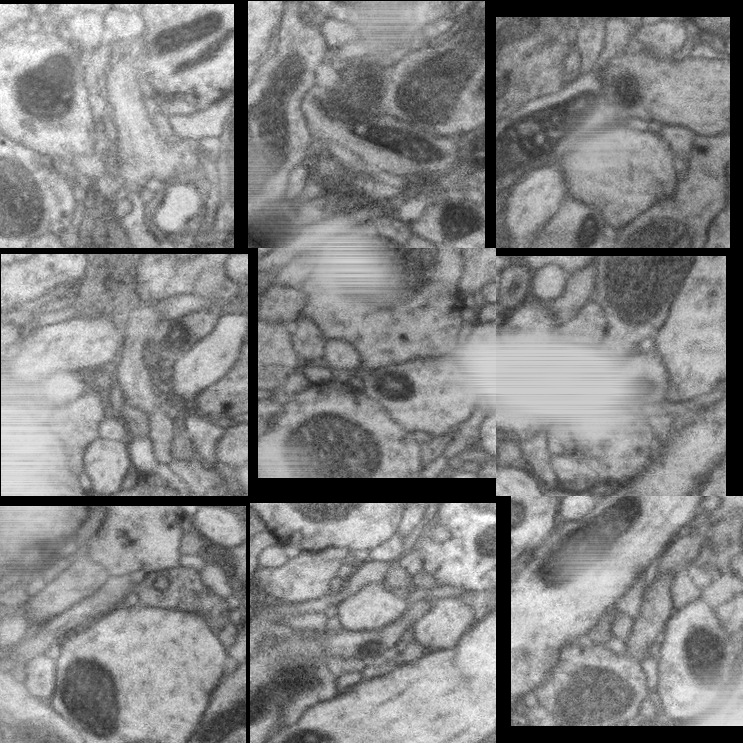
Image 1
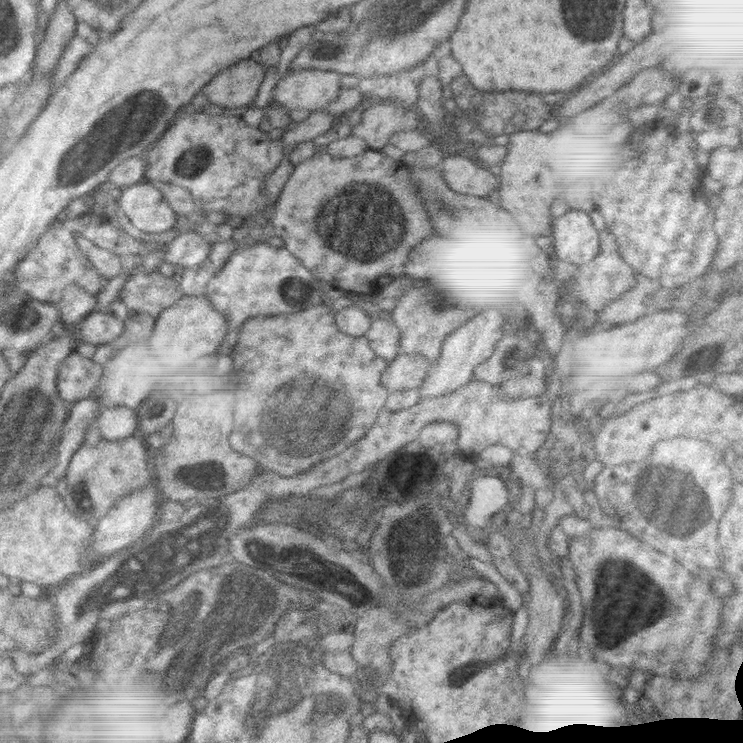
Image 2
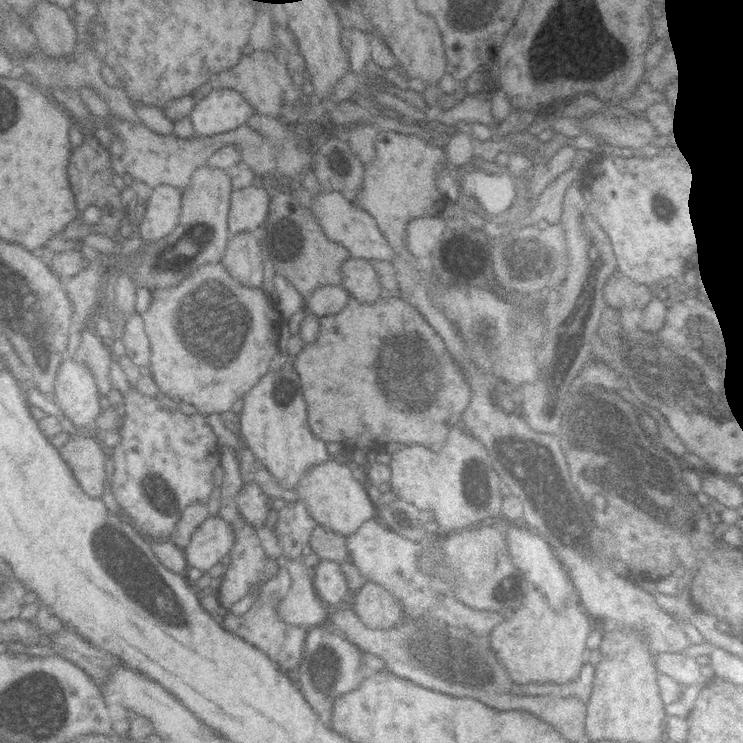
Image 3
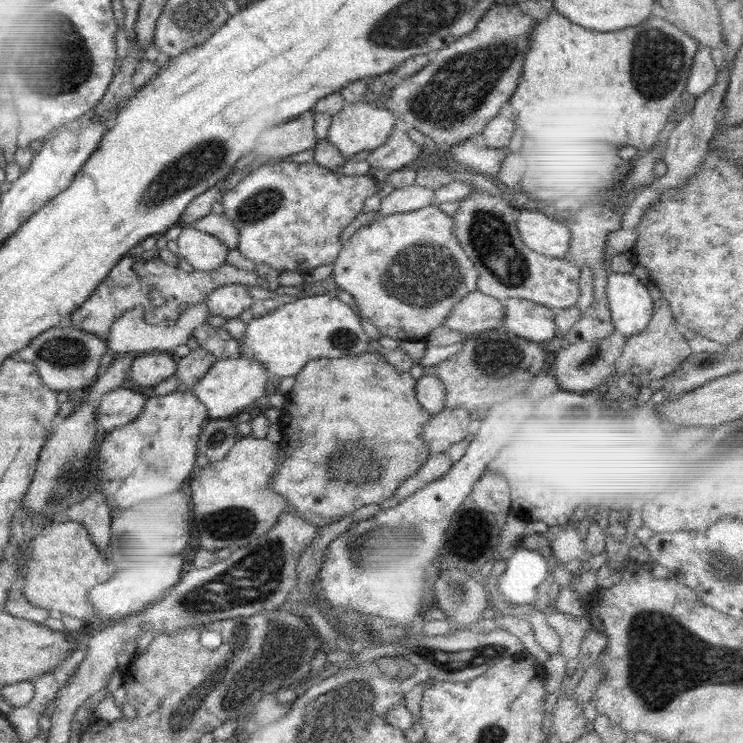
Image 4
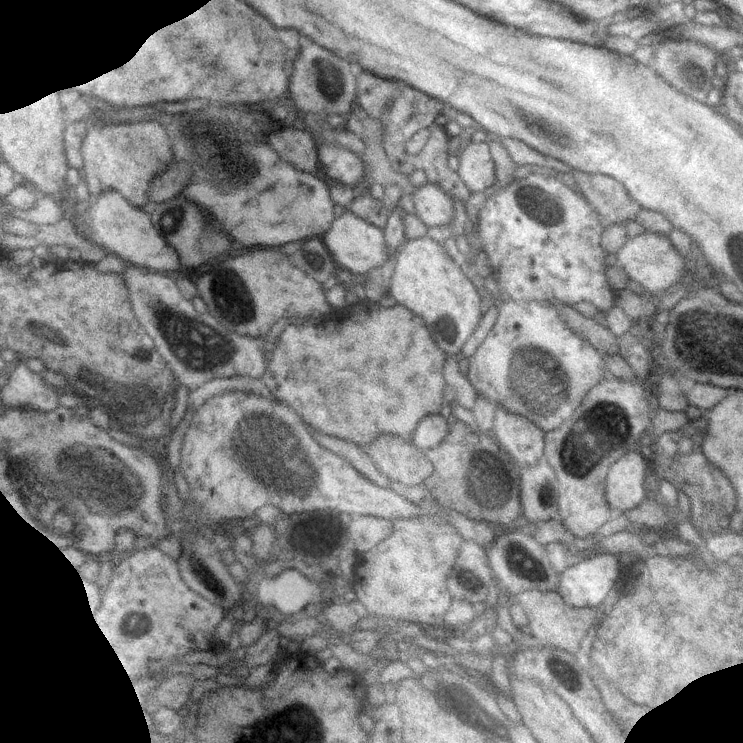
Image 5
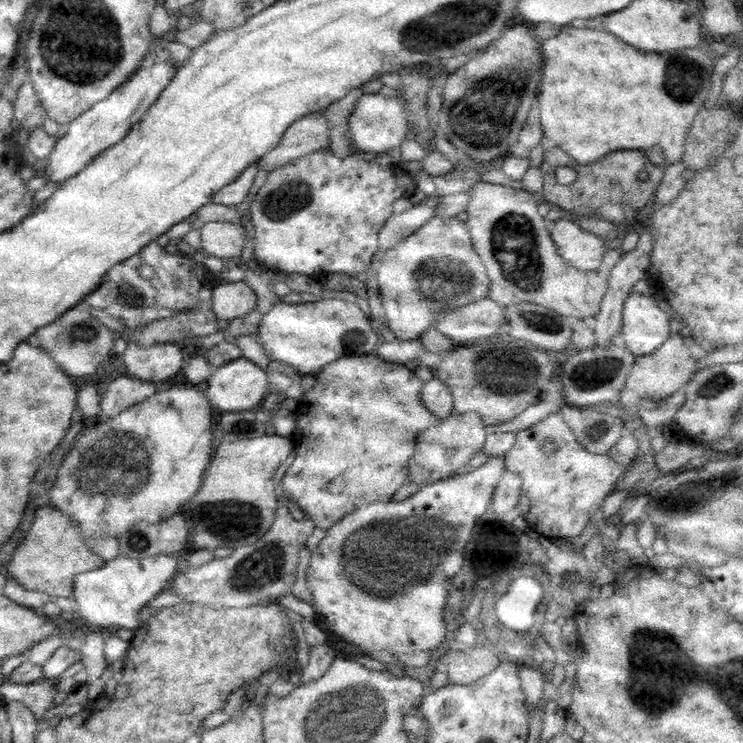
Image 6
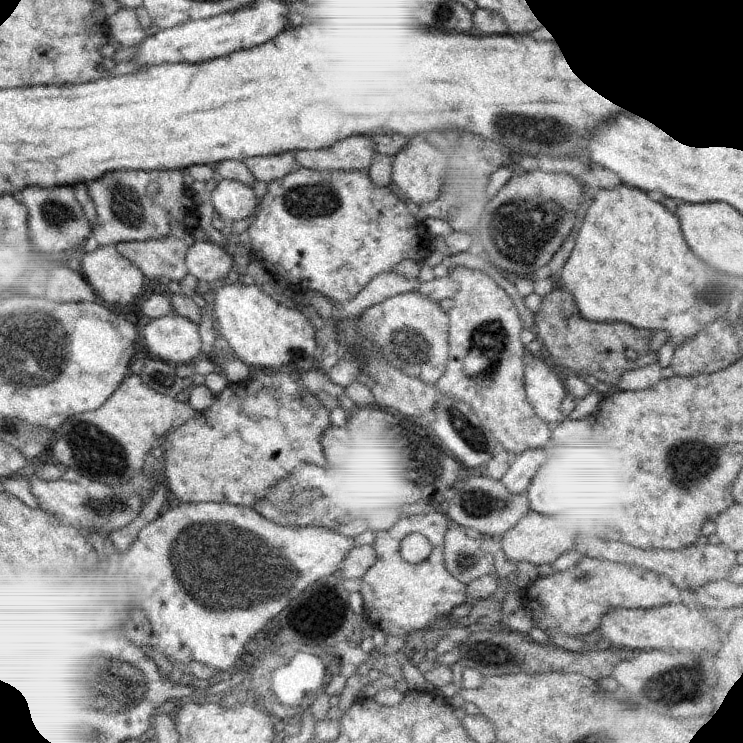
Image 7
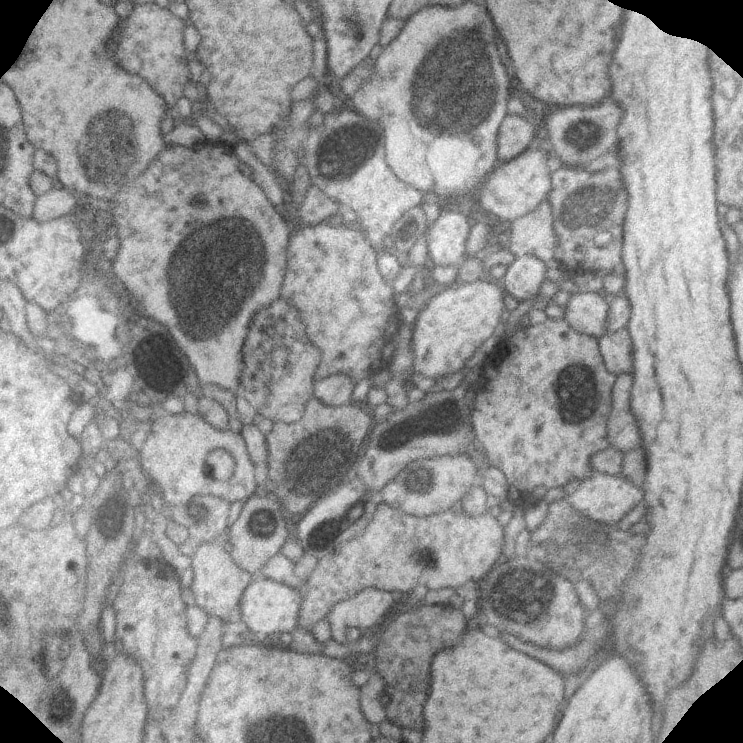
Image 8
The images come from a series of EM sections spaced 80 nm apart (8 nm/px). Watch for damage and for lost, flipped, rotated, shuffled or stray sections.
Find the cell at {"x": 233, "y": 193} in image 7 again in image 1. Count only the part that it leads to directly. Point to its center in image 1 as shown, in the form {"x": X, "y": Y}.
{"x": 515, "y": 492}

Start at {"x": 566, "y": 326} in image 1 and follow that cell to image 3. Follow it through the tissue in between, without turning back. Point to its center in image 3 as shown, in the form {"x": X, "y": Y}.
{"x": 377, "y": 607}

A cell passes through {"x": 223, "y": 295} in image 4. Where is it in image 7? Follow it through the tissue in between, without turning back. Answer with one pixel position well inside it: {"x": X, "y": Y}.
{"x": 210, "y": 263}

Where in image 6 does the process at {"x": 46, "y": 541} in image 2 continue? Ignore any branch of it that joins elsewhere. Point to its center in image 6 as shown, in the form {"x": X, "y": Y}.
{"x": 54, "y": 553}

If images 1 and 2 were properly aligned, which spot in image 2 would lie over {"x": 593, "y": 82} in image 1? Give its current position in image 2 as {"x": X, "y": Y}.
{"x": 81, "y": 630}

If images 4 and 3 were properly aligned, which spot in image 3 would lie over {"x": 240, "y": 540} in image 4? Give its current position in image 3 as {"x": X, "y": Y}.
{"x": 494, "y": 482}

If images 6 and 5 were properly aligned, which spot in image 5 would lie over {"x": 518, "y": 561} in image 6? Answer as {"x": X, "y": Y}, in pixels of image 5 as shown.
{"x": 317, "y": 569}

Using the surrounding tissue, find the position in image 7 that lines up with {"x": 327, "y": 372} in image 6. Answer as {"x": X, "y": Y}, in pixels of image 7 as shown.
{"x": 260, "y": 372}

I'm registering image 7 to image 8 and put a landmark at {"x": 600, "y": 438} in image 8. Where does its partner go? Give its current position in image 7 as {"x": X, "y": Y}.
{"x": 354, "y": 171}

